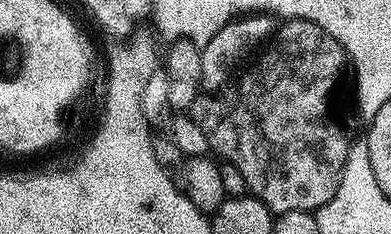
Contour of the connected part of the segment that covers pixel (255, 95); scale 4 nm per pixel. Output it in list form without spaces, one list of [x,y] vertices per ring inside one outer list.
[[[290,19],[283,25],[286,26],[283,29],[281,26],[261,50],[262,58],[255,63],[254,70],[243,75],[238,94],[231,99],[230,105],[221,101],[218,95],[199,95],[188,110],[189,116],[207,136],[210,149],[218,152],[217,156],[222,161],[239,169],[240,175],[244,175],[247,190],[275,215],[288,211],[309,213],[324,207],[324,203],[336,195],[336,187],[340,187],[344,163],[351,147],[351,142],[346,141],[341,127],[330,114],[330,96],[342,77],[342,68],[348,65],[341,43],[311,21]]]

